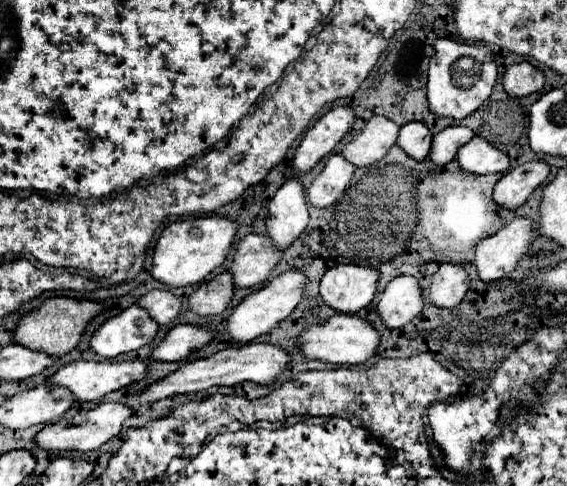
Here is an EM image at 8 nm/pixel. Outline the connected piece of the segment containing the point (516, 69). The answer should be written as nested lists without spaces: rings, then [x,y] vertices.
[[[529,62],[513,64],[503,76],[503,88],[509,96],[529,96],[533,92],[541,92],[545,84],[545,76],[541,70],[531,66]]]

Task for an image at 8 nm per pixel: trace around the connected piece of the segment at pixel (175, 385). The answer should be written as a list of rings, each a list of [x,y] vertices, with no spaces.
[[[249,342],[243,344],[239,348],[225,348],[209,358],[203,360],[193,360],[183,364],[177,372],[169,374],[167,378],[151,384],[147,388],[147,392],[135,396],[141,402],[155,402],[155,400],[163,400],[169,398],[173,394],[193,394],[193,392],[201,392],[201,390],[209,390],[213,386],[235,386],[239,382],[255,382],[255,384],[263,384],[269,386],[277,380],[277,376],[283,374],[283,370],[287,368],[287,364],[291,362],[291,356],[285,348],[275,346],[275,344],[259,344],[259,342]]]

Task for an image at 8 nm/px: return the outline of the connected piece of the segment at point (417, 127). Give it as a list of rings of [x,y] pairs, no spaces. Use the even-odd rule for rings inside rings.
[[[407,122],[397,138],[397,144],[415,160],[423,160],[429,154],[433,134],[423,122]]]

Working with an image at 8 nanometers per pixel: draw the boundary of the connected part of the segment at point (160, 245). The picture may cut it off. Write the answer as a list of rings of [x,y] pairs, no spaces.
[[[223,216],[187,218],[181,222],[169,224],[163,230],[155,246],[153,268],[151,268],[153,278],[157,278],[163,284],[175,286],[175,288],[203,282],[207,274],[211,274],[215,268],[219,268],[225,262],[235,242],[235,234],[237,234],[237,224]]]

